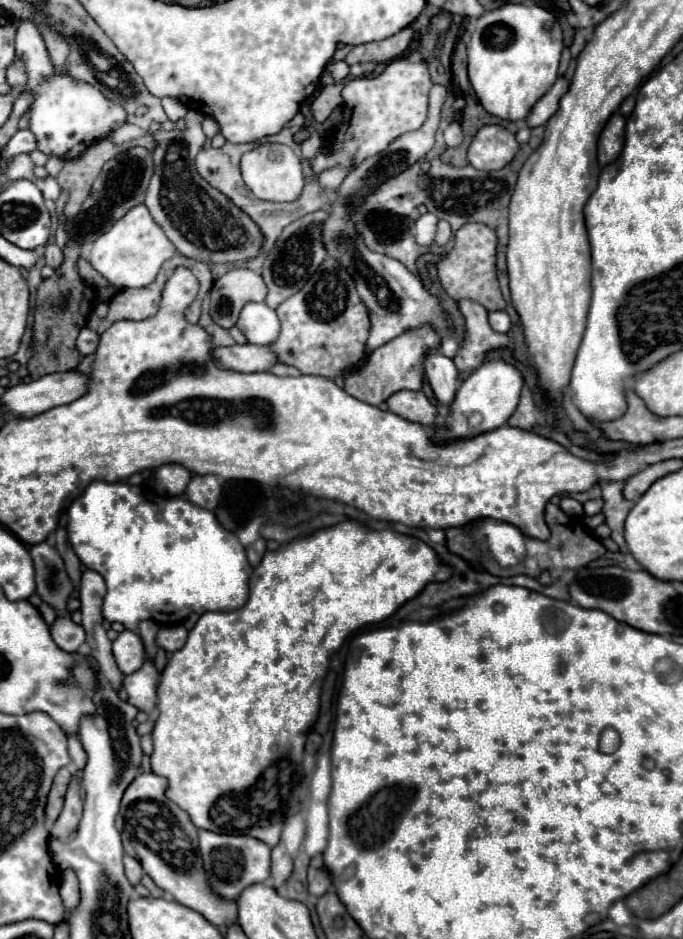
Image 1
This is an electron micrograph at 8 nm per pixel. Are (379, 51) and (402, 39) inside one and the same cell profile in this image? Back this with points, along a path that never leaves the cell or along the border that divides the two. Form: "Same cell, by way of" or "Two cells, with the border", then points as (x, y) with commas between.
Same cell, by way of (393, 50)

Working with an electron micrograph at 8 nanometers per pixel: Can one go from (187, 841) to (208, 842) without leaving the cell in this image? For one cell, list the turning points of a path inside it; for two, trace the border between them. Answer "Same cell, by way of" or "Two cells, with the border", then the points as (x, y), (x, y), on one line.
Two cells, with the border (198, 829), (200, 855), (203, 859), (203, 868), (211, 890), (225, 900), (236, 901)

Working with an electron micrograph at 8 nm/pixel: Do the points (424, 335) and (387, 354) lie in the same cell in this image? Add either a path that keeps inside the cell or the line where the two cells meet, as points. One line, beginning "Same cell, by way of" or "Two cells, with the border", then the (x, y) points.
Same cell, by way of (405, 346)

